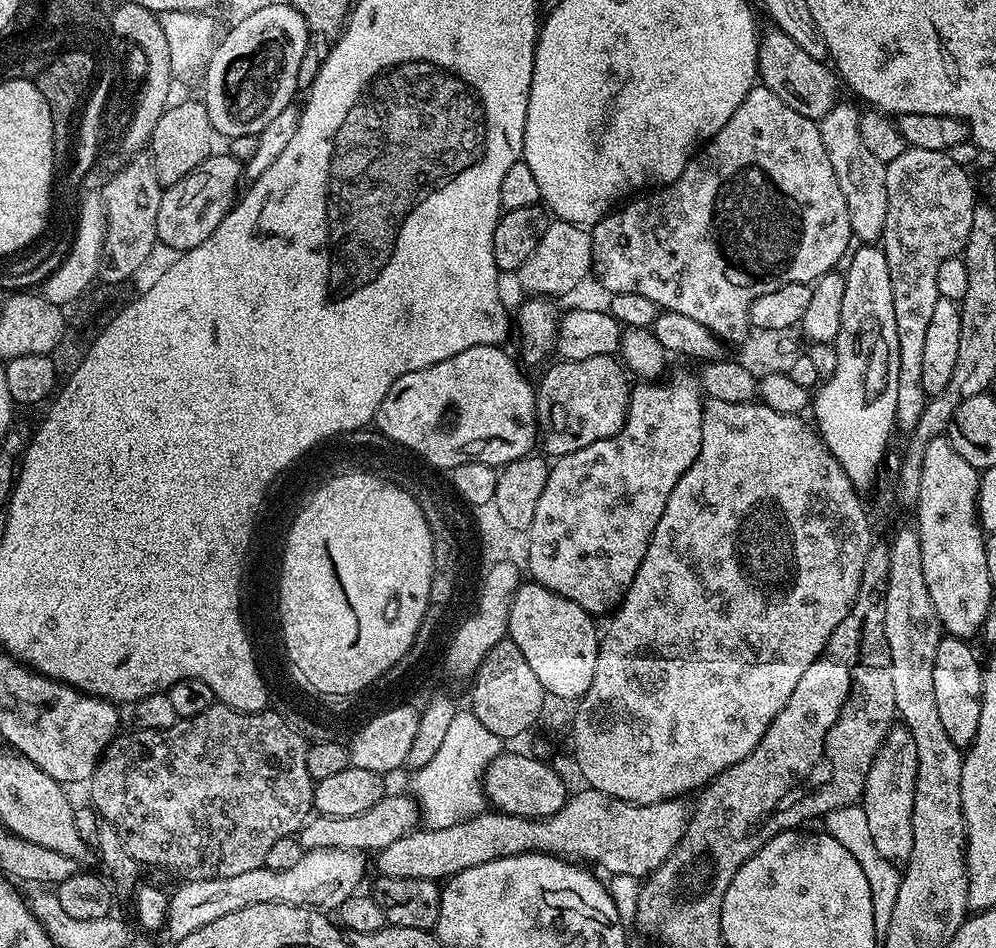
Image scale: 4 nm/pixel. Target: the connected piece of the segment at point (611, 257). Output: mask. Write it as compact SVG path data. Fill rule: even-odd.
M753 86L746 98L742 98L738 110L730 114L730 122L726 122L722 130L713 134L711 140L703 145L702 151L693 156L691 162L683 165L679 172L680 177L673 184L668 184L649 196L637 195L623 206L609 212L598 223L591 225L592 272L613 294L643 294L656 304L657 309L686 314L708 327L714 335L729 345L736 346L747 338L750 329L748 311L755 300L762 298L762 294L774 294L774 290L791 284L811 285L823 273L833 271L837 267L836 263L849 255L848 243L853 243L854 240L850 230L850 210L846 210L846 198L842 198L838 178L834 178L834 166L830 166L830 158L826 158L826 146L822 146L820 125L817 121L798 114L798 110L790 110L790 106L786 106L786 102L782 102L782 98L778 98L778 94L774 94L769 88ZM772 220L816 220L816 236L772 236Z

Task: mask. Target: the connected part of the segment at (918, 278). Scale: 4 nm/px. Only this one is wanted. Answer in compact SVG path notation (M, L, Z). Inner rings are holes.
M905 147L902 154L898 154L898 158L894 158L894 162L890 162L886 166L886 226L884 227L884 235L882 237L882 247L886 254L886 266L890 266L890 290L894 298L894 323L898 330L898 402L896 403L896 422L895 427L900 428L904 434L911 433L916 426L918 420L922 417L924 407L927 406L930 399L927 392L922 386L922 350L926 347L926 333L930 331L930 318L934 314L934 306L938 306L941 300L938 294L938 266L942 266L942 262L951 256L960 256L964 250L964 244L970 235L971 223L974 219L974 210L978 203L978 188L972 185L972 180L968 177L969 169L958 162L954 162L953 158L948 156L946 152L938 150L918 150L917 148Z

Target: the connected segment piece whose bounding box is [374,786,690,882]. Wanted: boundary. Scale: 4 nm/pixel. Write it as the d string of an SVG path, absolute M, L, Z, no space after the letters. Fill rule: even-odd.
M587 786L581 789L581 792L573 791L569 795L558 814L550 814L541 820L485 810L454 826L425 827L424 832L407 832L398 838L398 842L390 842L390 846L375 853L377 873L390 878L426 878L444 882L470 866L482 866L482 862L521 856L523 852L543 852L577 858L582 862L590 860L612 876L630 874L647 878L666 862L666 858L670 858L688 825L690 804L687 799L631 804Z

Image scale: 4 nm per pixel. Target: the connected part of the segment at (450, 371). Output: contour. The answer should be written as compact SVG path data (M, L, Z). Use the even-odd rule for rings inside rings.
M494 344L470 346L470 350L454 354L454 358L402 374L402 378L390 386L386 398L382 398L382 406L378 406L376 411L374 424L379 434L409 453L417 452L422 459L429 460L436 470L453 468L458 466L458 462L486 462L503 466L529 455L535 449L532 447L538 444L536 388L533 381L532 384L528 381L517 357L507 356L504 350Z

